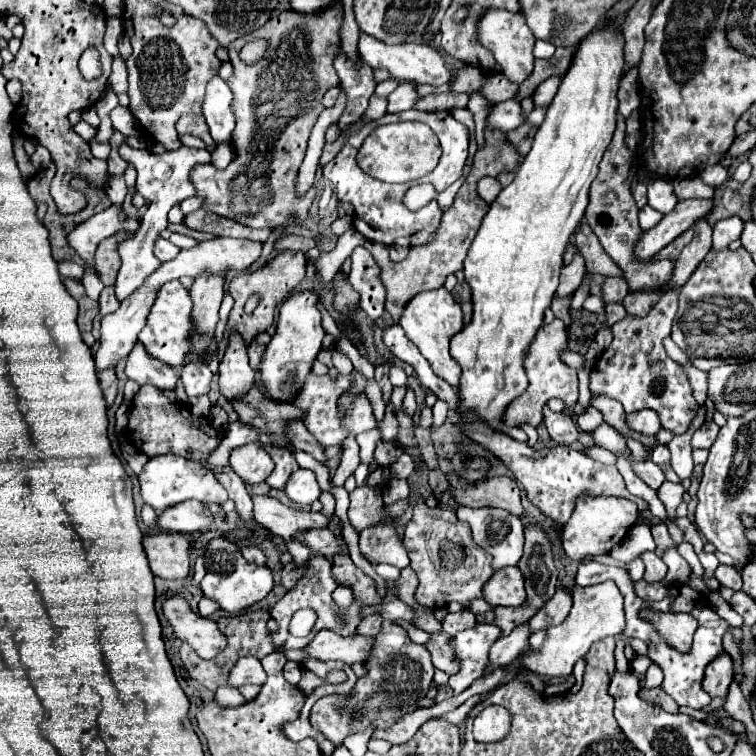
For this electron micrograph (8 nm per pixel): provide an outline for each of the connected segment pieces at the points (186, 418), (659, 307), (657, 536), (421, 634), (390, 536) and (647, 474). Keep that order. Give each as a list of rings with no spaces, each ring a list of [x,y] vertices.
[[[150,384],[142,386],[140,392],[134,396],[134,406],[128,422],[128,436],[132,444],[144,454],[148,454],[150,458],[172,452],[186,460],[196,460],[204,466],[206,466],[208,454],[212,452],[212,446],[218,446],[222,442],[220,432],[214,430],[206,422],[206,418],[192,416],[184,404],[176,400],[168,400],[160,388]]]
[[[674,290],[664,292],[660,302],[650,310],[646,318],[630,318],[616,322],[612,326],[614,340],[598,358],[592,374],[590,374],[590,390],[592,394],[606,394],[618,400],[624,406],[626,414],[638,412],[642,408],[650,408],[658,414],[660,426],[674,432],[684,434],[692,420],[696,418],[700,406],[692,396],[690,382],[682,366],[668,358],[662,338],[670,336],[672,320],[678,310],[678,294]]]
[[[658,522],[658,524],[652,524],[650,528],[652,528],[654,542],[658,544],[658,550],[656,550],[656,554],[658,554],[658,556],[662,556],[662,552],[664,552],[666,548],[674,546],[674,542],[672,542],[672,538],[670,538],[670,534],[668,534],[668,528],[666,528],[666,524]]]
[[[397,622],[397,624],[405,628],[412,642],[417,643],[417,644],[425,644],[426,642],[428,642],[428,640],[430,640],[430,636],[431,636],[430,633],[417,629],[410,624],[405,626],[405,623],[406,622]]]
[[[394,502],[386,506],[386,514],[390,516],[388,524],[380,524],[374,528],[366,528],[360,532],[360,552],[370,558],[370,562],[380,564],[392,564],[396,568],[406,568],[410,564],[406,548],[402,546],[402,540],[396,536],[396,518],[406,512],[406,502]]]
[[[629,448],[626,449],[628,459],[631,460],[633,471],[652,489],[658,491],[662,483],[665,481],[664,473],[661,468],[654,464],[650,459],[643,462],[634,460]]]

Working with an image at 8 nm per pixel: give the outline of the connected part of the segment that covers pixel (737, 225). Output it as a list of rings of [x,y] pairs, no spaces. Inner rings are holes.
[[[730,216],[726,220],[716,222],[716,226],[714,226],[714,246],[712,248],[714,250],[728,248],[730,242],[740,238],[742,228],[744,228],[744,222],[738,216]]]

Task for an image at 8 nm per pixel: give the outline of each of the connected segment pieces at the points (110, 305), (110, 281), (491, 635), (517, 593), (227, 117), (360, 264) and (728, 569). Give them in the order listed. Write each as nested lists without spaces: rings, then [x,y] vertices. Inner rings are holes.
[[[104,288],[102,294],[100,294],[100,312],[102,314],[110,314],[112,310],[116,310],[120,306],[120,302],[116,300],[116,294],[114,294],[114,288]]]
[[[98,248],[94,258],[94,270],[104,286],[114,286],[120,268],[118,248]]]
[[[476,624],[474,628],[468,628],[454,636],[452,646],[460,662],[460,672],[450,678],[450,688],[454,694],[464,692],[472,686],[474,680],[482,676],[484,668],[488,666],[488,650],[498,638],[500,632],[494,624]]]
[[[514,568],[498,570],[482,588],[482,596],[490,606],[522,606],[526,600],[524,576]]]
[[[214,76],[206,86],[206,96],[202,102],[202,114],[210,126],[214,146],[224,144],[234,130],[234,114],[230,110],[230,102],[232,92],[228,84],[220,76]]]
[[[364,246],[354,250],[350,258],[352,258],[352,272],[348,280],[360,294],[360,308],[368,314],[370,320],[378,320],[384,314],[384,302],[386,302],[386,288],[380,280],[382,270]]]
[[[720,564],[720,566],[716,568],[716,580],[718,580],[722,586],[728,586],[728,588],[732,588],[732,590],[742,590],[740,572],[734,570],[732,566]]]

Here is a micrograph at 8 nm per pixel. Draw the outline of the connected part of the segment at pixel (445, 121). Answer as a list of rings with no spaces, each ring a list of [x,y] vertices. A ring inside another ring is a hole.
[[[410,108],[406,112],[406,120],[418,120],[434,128],[434,134],[440,140],[442,156],[438,166],[430,172],[428,178],[420,178],[418,182],[430,182],[434,184],[436,192],[446,190],[450,184],[454,184],[468,158],[468,144],[466,144],[466,132],[468,128],[454,120],[450,112],[418,112],[416,108]]]

